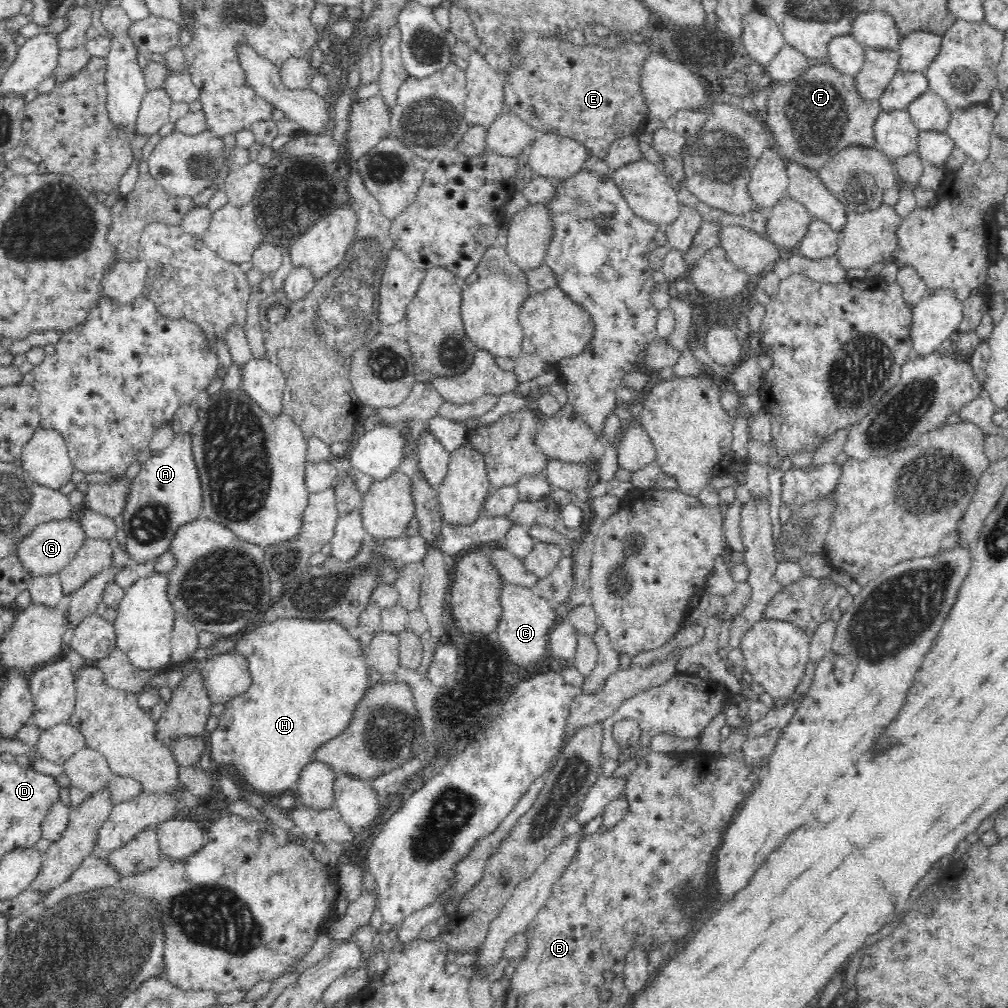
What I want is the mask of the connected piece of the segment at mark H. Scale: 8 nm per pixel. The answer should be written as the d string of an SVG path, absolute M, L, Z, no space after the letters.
M282 617L272 620L272 622L262 622L262 624L260 619L258 619L244 632L231 637L233 640L236 640L232 651L243 656L245 662L247 662L251 683L240 696L234 696L234 698L230 698L228 702L225 702L224 712L218 717L218 727L214 732L210 732L210 736L208 736L208 750L212 754L211 760L213 766L215 768L218 766L232 766L236 770L235 773L240 778L244 778L244 782L250 788L254 788L254 792L264 792L266 795L280 794L282 791L290 793L294 785L296 785L302 767L314 759L316 748L332 737L335 737L348 724L350 718L352 718L354 708L356 708L356 702L358 702L358 698L362 696L368 684L369 667L364 659L365 652L362 651L359 640L354 638L353 632L345 630L336 619L332 621L321 621Z

